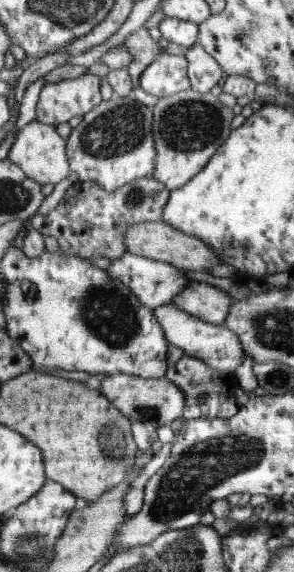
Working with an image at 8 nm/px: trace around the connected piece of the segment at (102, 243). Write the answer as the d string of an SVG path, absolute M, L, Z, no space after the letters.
M157 177L136 178L122 187L107 192L93 183L74 182L57 207L46 215L34 213L30 226L42 235L50 235L58 241L64 255L78 255L84 259L114 259L128 252L124 232L130 226L142 222L162 220L162 211L170 192Z

